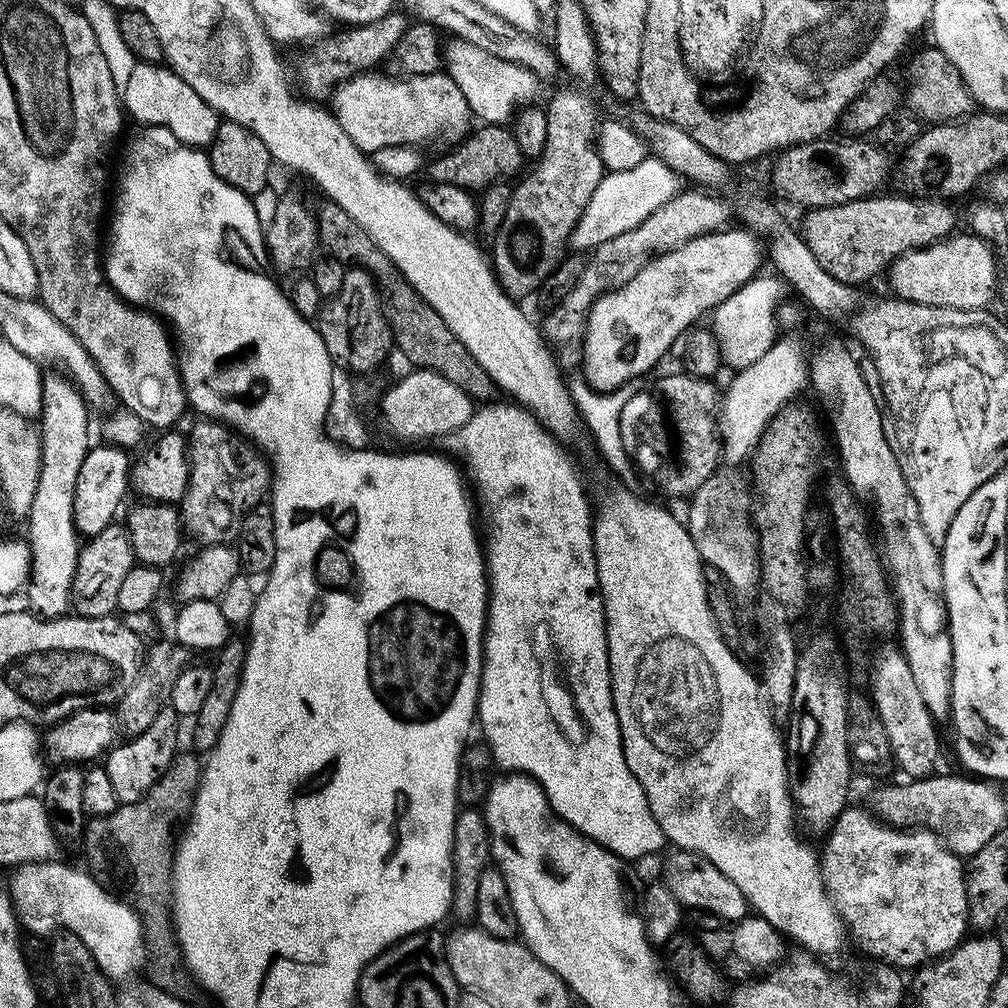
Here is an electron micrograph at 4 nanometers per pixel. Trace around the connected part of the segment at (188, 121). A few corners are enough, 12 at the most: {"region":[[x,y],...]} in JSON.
{"region":[[133,63],[127,115],[203,149],[218,112],[163,63]]}

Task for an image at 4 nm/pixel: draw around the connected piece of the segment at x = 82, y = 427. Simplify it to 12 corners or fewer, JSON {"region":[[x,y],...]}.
{"region":[[38,384],[40,473],[26,523],[27,607],[69,611],[74,486],[89,450],[80,389]]}

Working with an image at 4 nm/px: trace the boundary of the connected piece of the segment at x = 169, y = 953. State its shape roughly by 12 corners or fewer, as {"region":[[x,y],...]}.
{"region":[[177,755],[145,796],[112,811],[140,884],[146,956],[161,989],[184,980],[174,931],[178,833],[200,784]]}

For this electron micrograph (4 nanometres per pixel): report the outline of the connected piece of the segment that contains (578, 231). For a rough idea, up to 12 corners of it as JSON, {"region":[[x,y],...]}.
{"region":[[655,156],[607,171],[569,247],[593,251],[647,221],[664,198]]}

